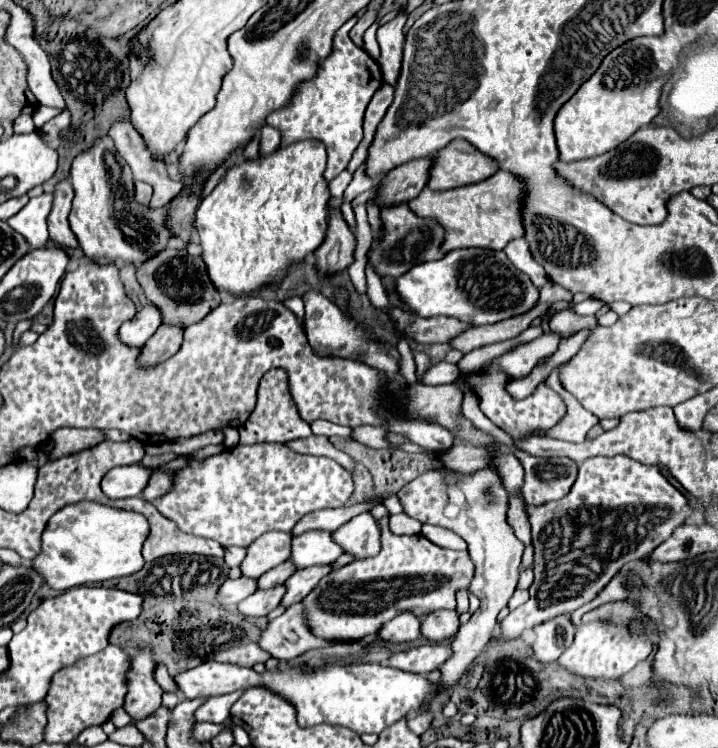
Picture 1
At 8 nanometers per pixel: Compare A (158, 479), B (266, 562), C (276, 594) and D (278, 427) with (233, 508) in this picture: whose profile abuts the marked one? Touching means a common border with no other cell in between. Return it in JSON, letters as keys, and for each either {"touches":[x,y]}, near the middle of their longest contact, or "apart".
{"A":{"touches":[170,489]},"B":{"touches":[265,532]},"C":"apart","D":{"touches":[262,441]}}

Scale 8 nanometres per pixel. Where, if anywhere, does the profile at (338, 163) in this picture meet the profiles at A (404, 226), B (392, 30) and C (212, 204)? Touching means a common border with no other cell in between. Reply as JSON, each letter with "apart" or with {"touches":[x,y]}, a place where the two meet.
{"A":"apart","B":{"touches":[380,70]},"C":{"touches":[325,149]}}

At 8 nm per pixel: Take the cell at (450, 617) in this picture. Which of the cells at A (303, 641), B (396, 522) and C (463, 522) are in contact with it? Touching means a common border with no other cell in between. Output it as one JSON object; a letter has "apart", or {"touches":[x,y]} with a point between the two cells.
{"A":"apart","B":"apart","C":{"touches":[456,633]}}

